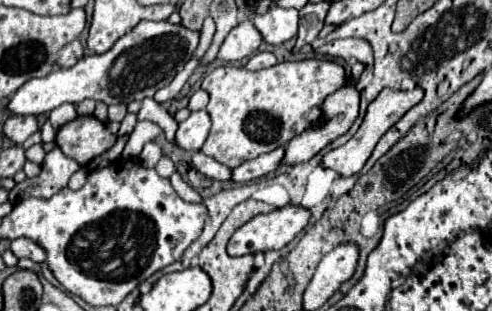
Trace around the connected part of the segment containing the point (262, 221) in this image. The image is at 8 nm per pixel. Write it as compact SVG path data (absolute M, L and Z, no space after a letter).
M286 205L270 213L262 213L244 223L228 243L232 257L282 249L286 247L310 221L310 211L300 205Z

